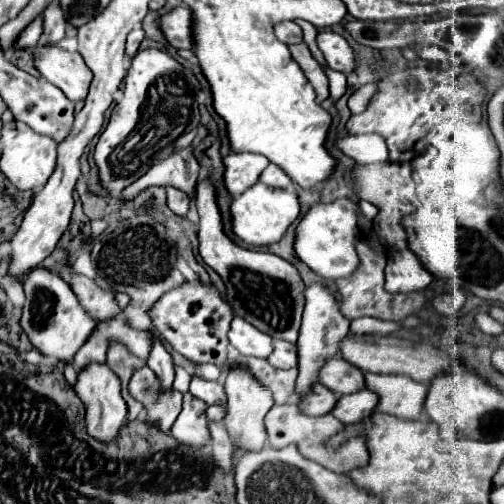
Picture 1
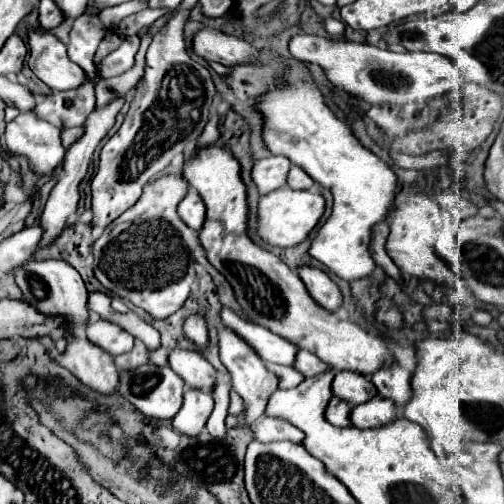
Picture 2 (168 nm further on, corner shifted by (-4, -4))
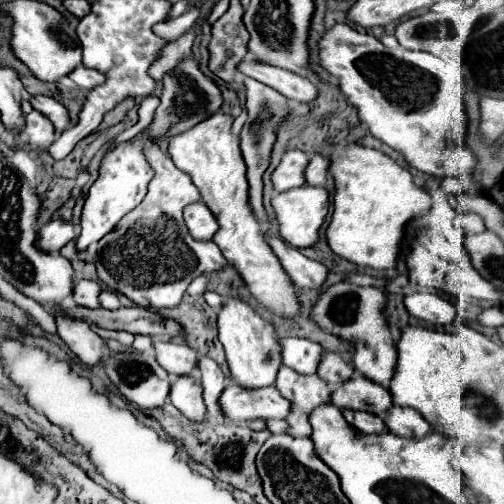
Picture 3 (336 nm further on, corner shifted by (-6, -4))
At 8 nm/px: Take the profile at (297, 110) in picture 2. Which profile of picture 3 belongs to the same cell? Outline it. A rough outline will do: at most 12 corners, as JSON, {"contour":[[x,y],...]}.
{"contour":[[327,144],[331,252],[393,268],[431,196],[379,150]]}

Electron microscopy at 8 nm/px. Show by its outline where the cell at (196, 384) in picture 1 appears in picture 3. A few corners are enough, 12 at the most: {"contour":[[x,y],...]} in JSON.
{"contour":[[175,340],[157,342],[157,362],[171,378],[197,370],[197,352]]}

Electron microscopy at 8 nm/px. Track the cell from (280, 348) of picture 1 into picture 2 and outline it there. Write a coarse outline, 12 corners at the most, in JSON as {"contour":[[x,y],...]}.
{"contour":[[309,350],[297,352],[295,368],[307,378],[331,370]]}

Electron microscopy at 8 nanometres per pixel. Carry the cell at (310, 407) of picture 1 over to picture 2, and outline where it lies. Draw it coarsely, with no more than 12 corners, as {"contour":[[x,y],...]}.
{"contour":[[333,396],[325,416],[331,424],[345,428],[351,406]]}

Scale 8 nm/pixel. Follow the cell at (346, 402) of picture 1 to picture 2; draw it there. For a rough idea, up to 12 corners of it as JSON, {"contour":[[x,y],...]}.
{"contour":[[375,396],[355,406],[355,428],[379,428],[397,420],[397,406]]}

